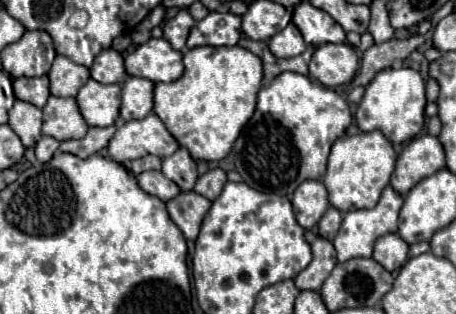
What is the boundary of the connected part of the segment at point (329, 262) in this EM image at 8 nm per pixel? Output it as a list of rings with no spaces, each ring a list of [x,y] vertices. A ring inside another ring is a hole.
[[[317,238],[313,244],[313,260],[309,262],[309,266],[305,270],[301,270],[295,276],[295,284],[299,290],[319,290],[323,286],[323,282],[327,280],[327,276],[331,274],[331,270],[337,264],[337,254],[333,248],[331,240],[325,238]]]

